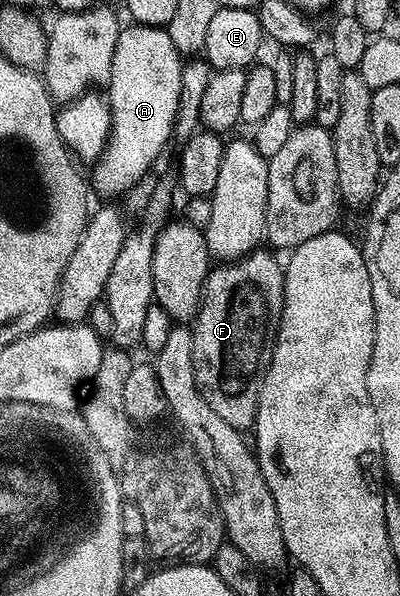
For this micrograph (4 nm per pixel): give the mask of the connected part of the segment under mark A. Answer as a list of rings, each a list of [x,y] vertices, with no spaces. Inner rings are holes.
[[[122,26],[115,41],[115,57],[111,61],[111,73],[107,84],[107,102],[112,117],[109,139],[100,158],[92,164],[91,187],[101,195],[121,195],[129,191],[149,170],[161,155],[165,146],[169,147],[173,138],[176,109],[179,106],[180,71],[183,64],[181,52],[175,49],[168,30],[163,27]]]

